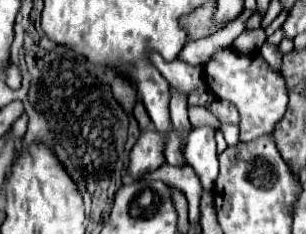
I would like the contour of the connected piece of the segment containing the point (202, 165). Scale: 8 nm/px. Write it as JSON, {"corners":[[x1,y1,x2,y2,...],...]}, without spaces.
{"corners":[[199,126,189,132,185,156,189,166,197,172,201,178,201,184,205,190,213,188,219,164,217,164,217,152,215,152,215,128,211,126]]}

